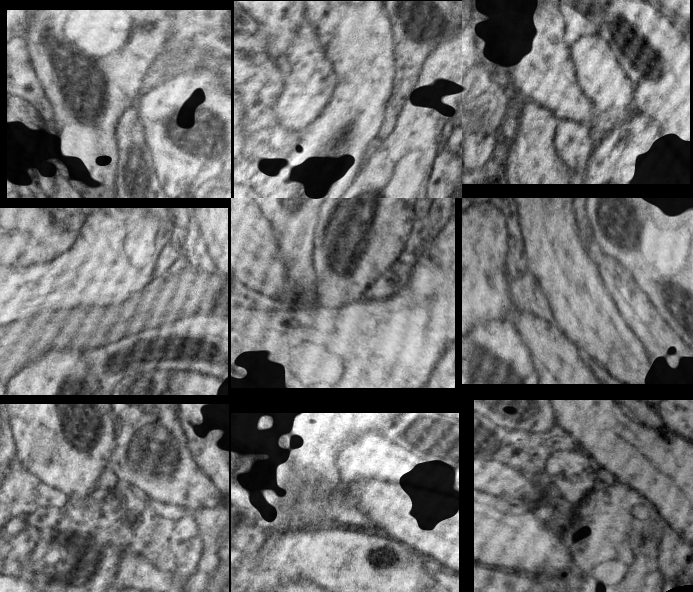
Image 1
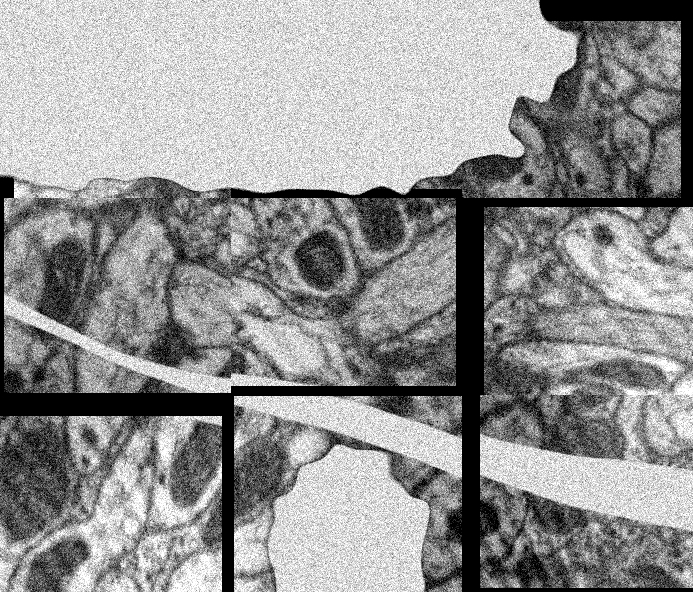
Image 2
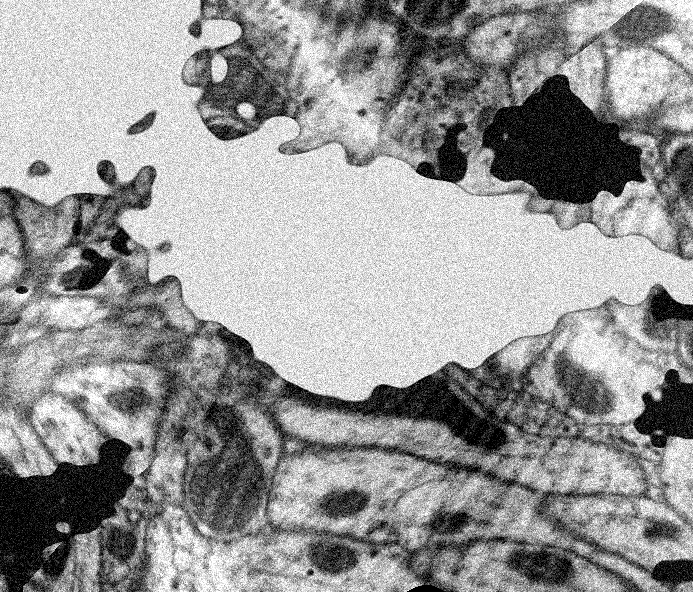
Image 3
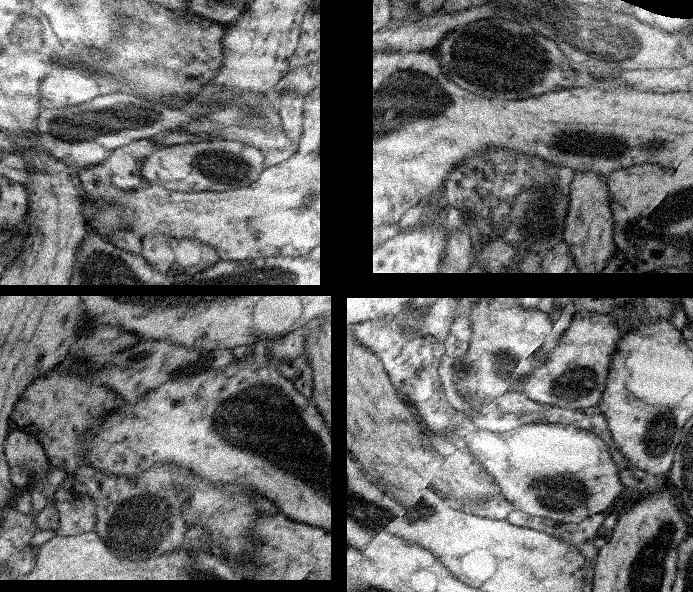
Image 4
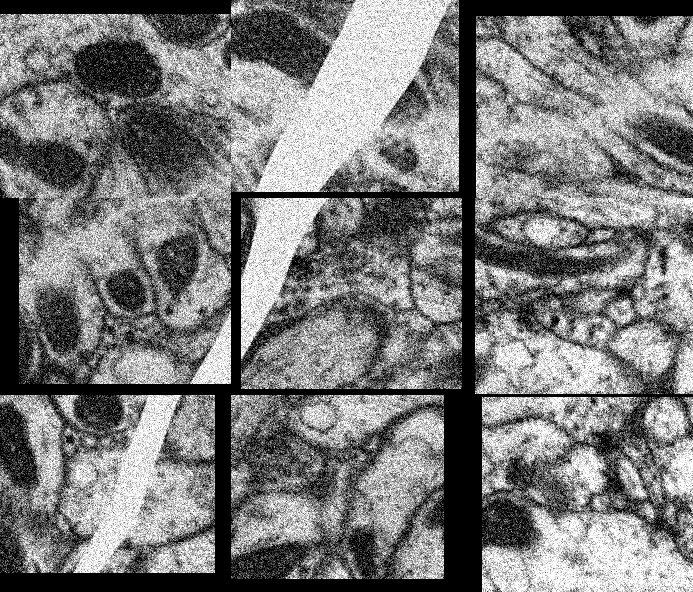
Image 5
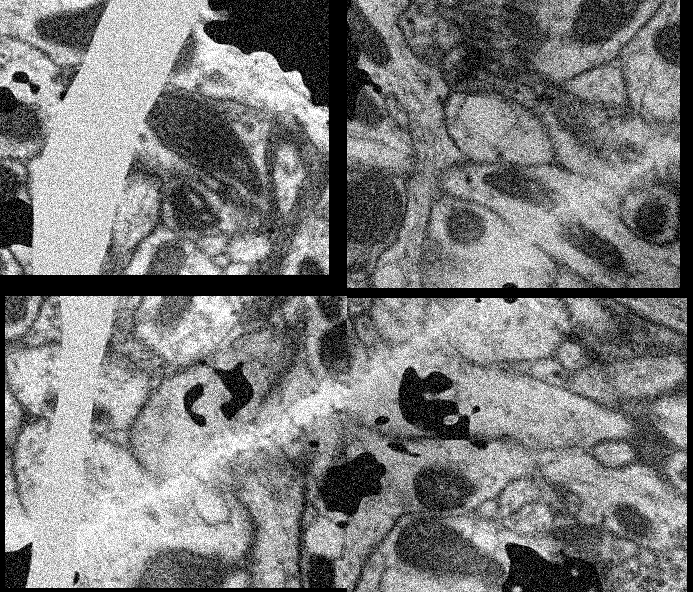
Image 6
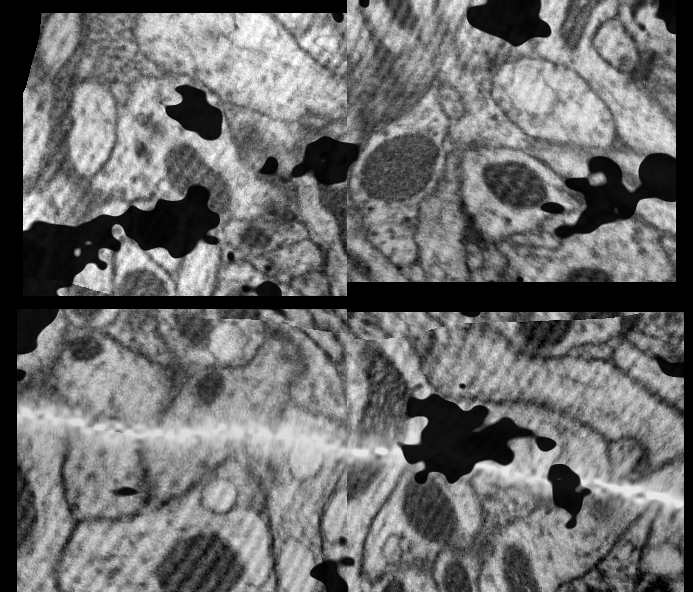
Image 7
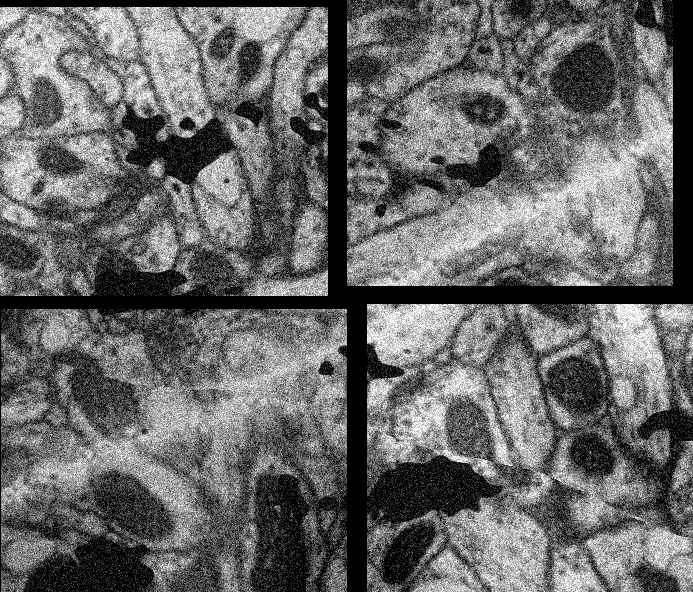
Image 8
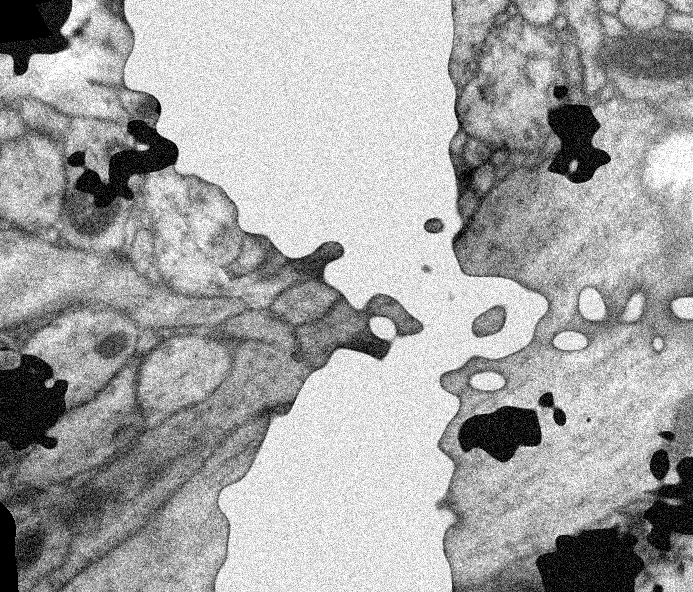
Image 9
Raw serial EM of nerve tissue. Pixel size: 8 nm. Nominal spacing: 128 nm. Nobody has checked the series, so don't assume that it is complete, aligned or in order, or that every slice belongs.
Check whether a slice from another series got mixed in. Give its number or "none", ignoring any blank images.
9

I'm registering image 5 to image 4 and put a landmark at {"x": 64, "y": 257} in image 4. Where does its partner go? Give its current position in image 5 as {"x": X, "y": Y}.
{"x": 674, "y": 247}

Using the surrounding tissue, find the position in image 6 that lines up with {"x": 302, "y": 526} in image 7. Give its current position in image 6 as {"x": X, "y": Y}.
{"x": 273, "y": 545}

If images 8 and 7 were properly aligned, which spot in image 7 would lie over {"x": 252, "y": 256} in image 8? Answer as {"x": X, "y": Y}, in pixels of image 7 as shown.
{"x": 370, "y": 141}

